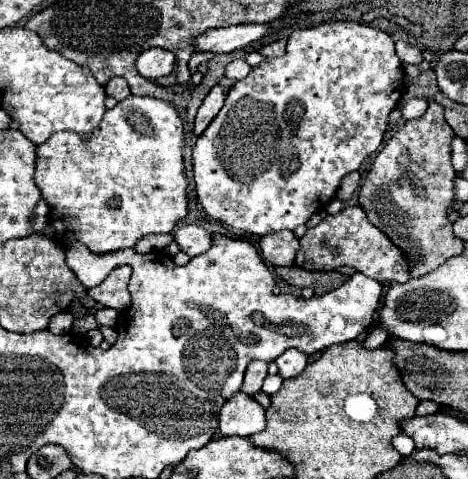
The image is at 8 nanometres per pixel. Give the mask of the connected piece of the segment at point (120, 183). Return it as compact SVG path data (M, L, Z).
M130 95L128 99L116 103L116 107L108 109L98 125L98 129L94 129L88 137L80 137L76 133L70 133L70 131L60 131L56 135L52 135L48 139L48 143L42 143L42 145L36 145L36 173L34 173L34 183L38 185L40 193L42 193L42 199L50 205L50 225L54 227L54 237L52 241L66 249L70 247L72 241L80 241L84 245L88 245L88 249L92 253L112 253L112 251L118 251L118 249L126 249L126 247L134 247L138 239L146 237L146 235L158 235L158 233L172 233L172 229L188 215L188 203L186 203L186 187L188 187L188 181L186 181L186 165L184 165L184 159L182 159L182 149L184 149L184 125L174 109L172 103L168 101L160 101L160 99L154 99L154 97L136 97L136 95Z

